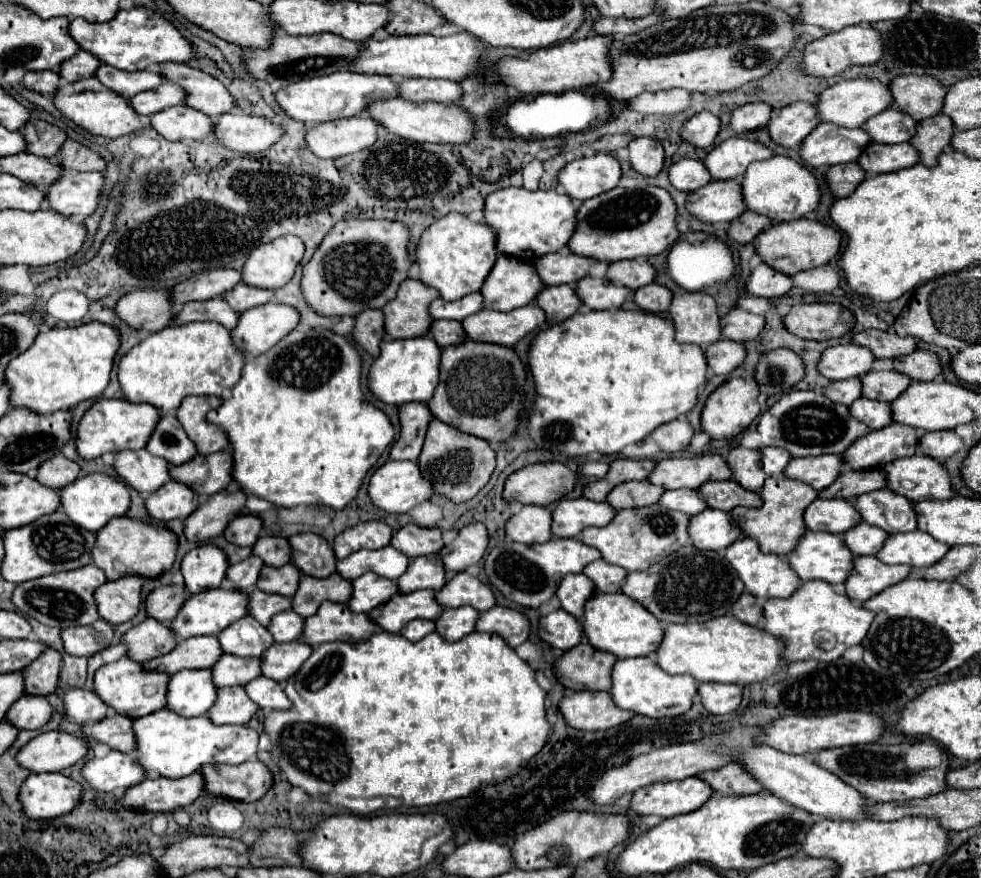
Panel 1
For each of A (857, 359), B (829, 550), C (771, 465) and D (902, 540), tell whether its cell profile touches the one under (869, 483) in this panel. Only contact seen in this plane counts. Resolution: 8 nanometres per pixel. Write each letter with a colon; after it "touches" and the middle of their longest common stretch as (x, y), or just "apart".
A: apart
B: apart
C: apart
D: apart

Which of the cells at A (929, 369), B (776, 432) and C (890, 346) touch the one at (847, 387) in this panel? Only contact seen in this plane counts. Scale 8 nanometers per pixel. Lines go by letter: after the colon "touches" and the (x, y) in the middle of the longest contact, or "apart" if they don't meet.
A: apart
B: touches (833, 400)
C: apart

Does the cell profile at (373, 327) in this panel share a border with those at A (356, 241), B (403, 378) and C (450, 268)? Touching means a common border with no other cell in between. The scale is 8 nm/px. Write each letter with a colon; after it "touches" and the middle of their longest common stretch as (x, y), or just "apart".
A: touches (366, 308)
B: touches (379, 347)
C: apart

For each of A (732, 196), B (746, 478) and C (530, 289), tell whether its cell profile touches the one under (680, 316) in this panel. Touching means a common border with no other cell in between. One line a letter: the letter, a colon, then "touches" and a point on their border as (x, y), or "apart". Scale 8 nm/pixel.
A: apart
B: apart
C: apart

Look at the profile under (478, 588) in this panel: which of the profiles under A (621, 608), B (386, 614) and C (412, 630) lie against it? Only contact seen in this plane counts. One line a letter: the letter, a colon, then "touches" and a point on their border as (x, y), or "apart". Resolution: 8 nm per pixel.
A: apart
B: touches (436, 601)
C: apart

